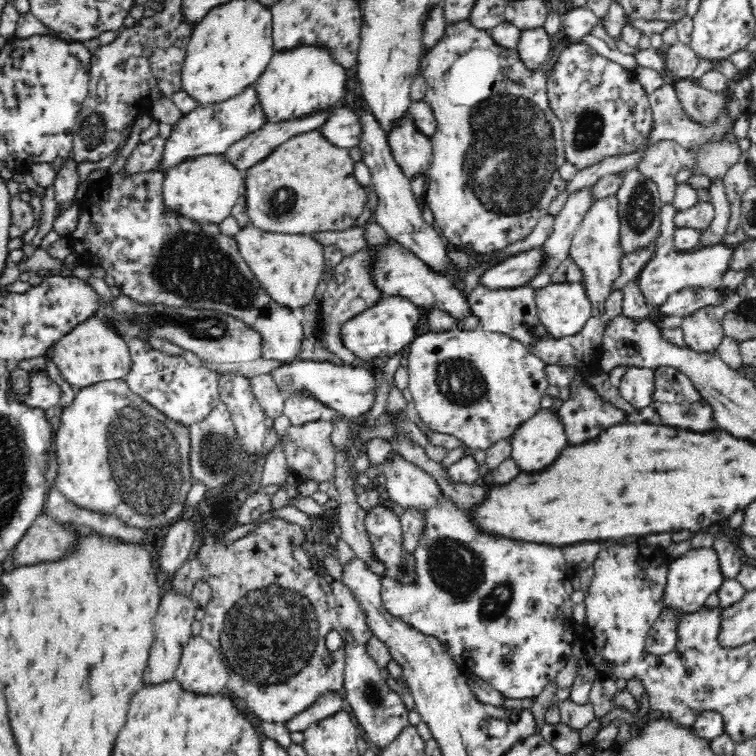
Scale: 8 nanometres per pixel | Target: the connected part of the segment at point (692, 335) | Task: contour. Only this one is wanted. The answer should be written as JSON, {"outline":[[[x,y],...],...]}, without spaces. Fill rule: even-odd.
{"outline":[[[729,291],[728,305],[708,305],[681,316],[684,344],[696,351],[718,349],[722,342],[722,318],[729,310],[737,310],[742,298],[736,291]]]}

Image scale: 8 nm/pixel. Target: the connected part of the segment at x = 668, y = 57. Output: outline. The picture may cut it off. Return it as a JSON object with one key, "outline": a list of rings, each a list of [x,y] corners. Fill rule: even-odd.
{"outline":[[[680,40],[663,47],[664,68],[676,80],[691,78],[700,58],[689,44]]]}

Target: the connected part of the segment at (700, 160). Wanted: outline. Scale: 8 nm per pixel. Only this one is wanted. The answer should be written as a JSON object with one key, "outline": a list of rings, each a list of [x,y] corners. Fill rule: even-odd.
{"outline":[[[733,132],[720,143],[707,143],[702,149],[690,150],[696,155],[696,173],[712,180],[724,178],[725,172],[740,160],[740,147]]]}

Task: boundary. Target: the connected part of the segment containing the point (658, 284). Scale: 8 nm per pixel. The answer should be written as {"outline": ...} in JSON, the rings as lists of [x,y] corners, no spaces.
{"outline":[[[663,203],[660,209],[660,236],[656,244],[654,258],[644,266],[638,276],[640,289],[650,305],[662,306],[668,297],[684,288],[716,288],[722,287],[722,278],[730,272],[730,262],[734,258],[734,246],[719,242],[715,245],[701,246],[690,252],[678,251],[671,246],[671,228],[676,207],[673,203]]]}

